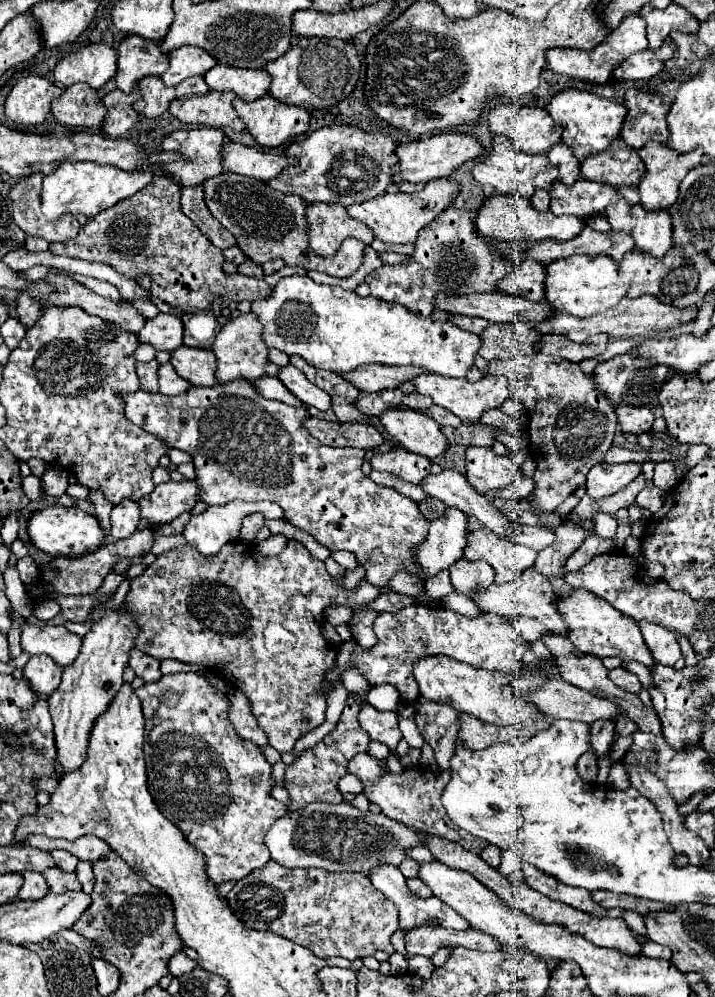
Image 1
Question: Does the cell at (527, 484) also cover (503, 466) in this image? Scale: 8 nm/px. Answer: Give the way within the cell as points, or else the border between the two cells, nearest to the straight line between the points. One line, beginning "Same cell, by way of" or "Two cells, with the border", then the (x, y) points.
Two cells, with the border (482, 493), (485, 493), (486, 491), (497, 491), (498, 489), (504, 489), (511, 485), (518, 475), (522, 474)

